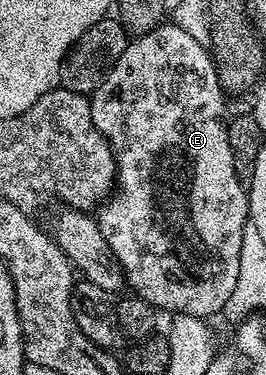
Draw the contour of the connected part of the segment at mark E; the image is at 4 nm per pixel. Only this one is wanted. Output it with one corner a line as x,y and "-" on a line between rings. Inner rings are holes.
161,22
149,32
139,33
135,38
129,39
122,58
118,58
118,62
110,70
107,78
95,92
91,93
90,99
94,126
112,145
118,169
116,200
109,199
99,209
101,212
100,216
98,215
104,241
108,243
108,252
120,261
127,283
131,287
132,284
136,287
133,288
135,295
148,300
153,308
157,310
165,308
170,312
169,314
184,313
209,318
208,316
222,311
224,307
233,303
232,292
238,286
239,254
242,252
244,228
250,223
250,217
245,185
241,184
240,179
234,174
234,158
230,158
228,125
224,116
226,93
220,86
220,79
216,73
216,61
212,59
211,51
205,45
203,48
202,45
204,44
200,38
192,36
182,26
173,22

